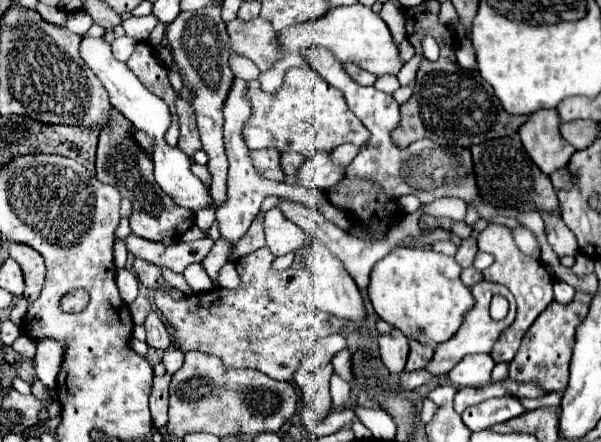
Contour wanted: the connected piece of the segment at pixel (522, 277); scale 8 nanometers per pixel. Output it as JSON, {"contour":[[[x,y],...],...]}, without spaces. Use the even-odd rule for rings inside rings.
{"contour":[[[486,226],[480,236],[478,236],[478,248],[482,252],[488,252],[494,256],[494,264],[490,268],[486,268],[482,274],[484,274],[484,280],[488,282],[496,282],[496,284],[502,284],[506,286],[514,298],[516,298],[516,304],[518,304],[518,314],[516,314],[516,320],[510,328],[506,328],[500,338],[496,340],[490,356],[496,360],[496,362],[510,362],[514,358],[514,354],[518,352],[520,348],[520,340],[522,336],[526,334],[526,330],[532,326],[532,322],[538,318],[540,312],[544,312],[548,308],[548,304],[554,300],[554,294],[552,294],[552,284],[554,284],[554,278],[552,274],[544,268],[542,262],[538,260],[532,260],[528,258],[526,254],[522,254],[514,240],[512,240],[512,234],[510,230],[506,230],[506,226]]]}

